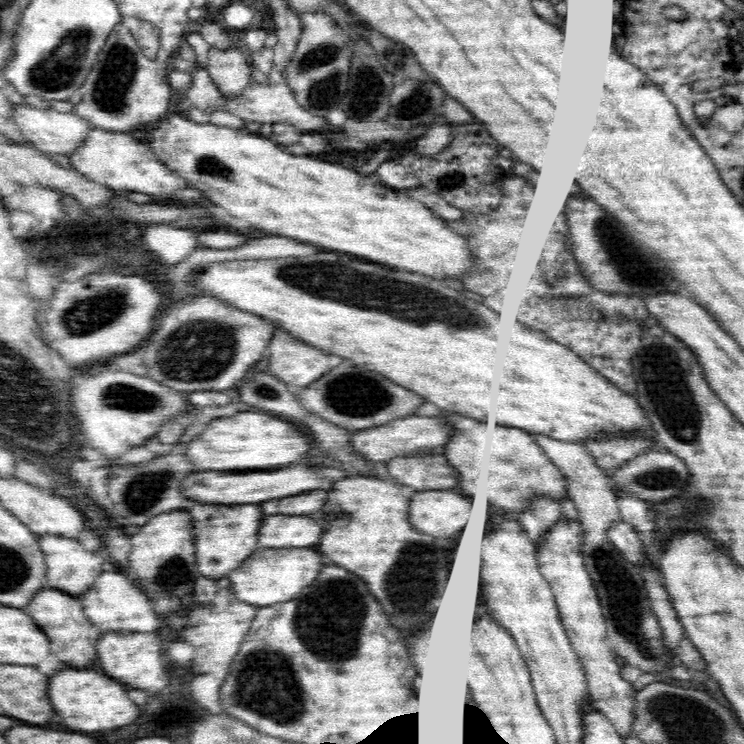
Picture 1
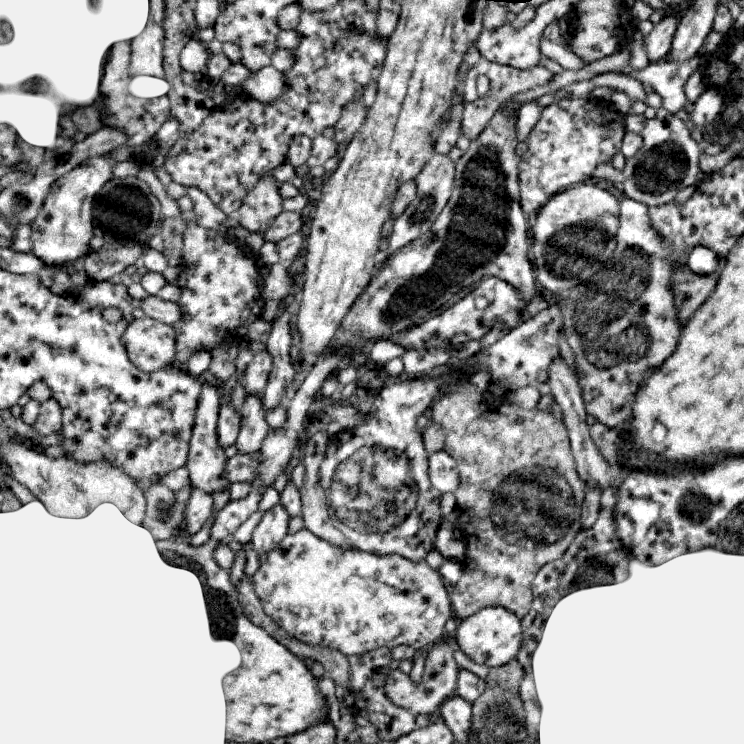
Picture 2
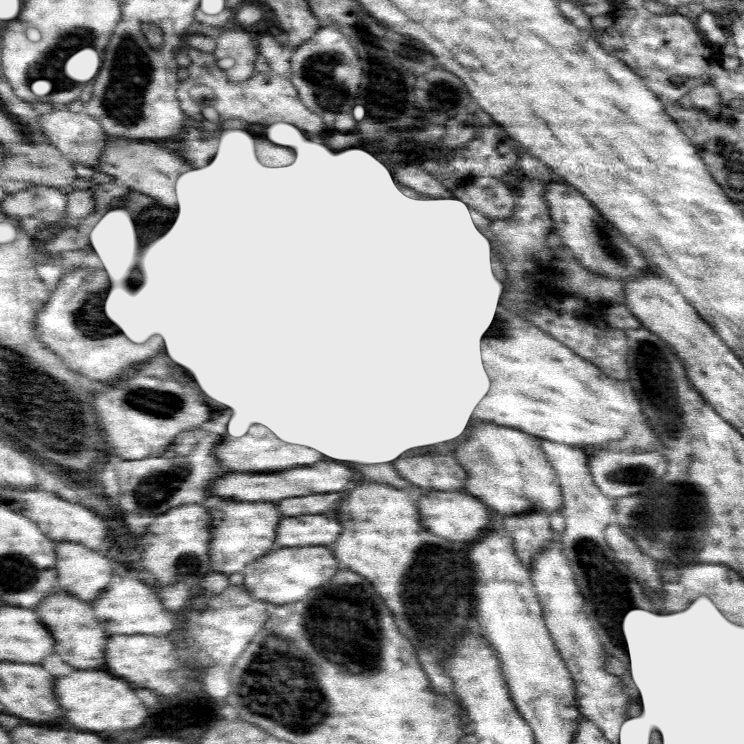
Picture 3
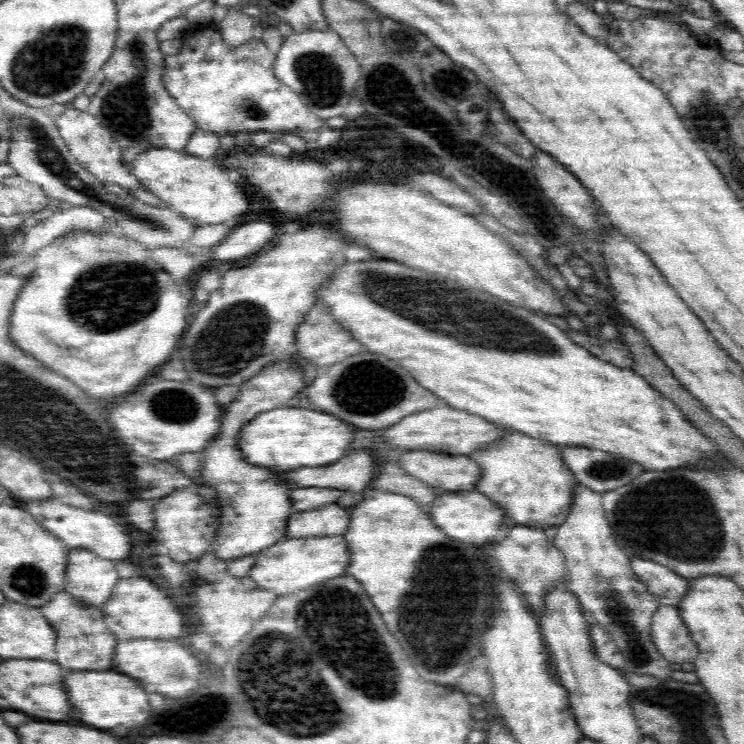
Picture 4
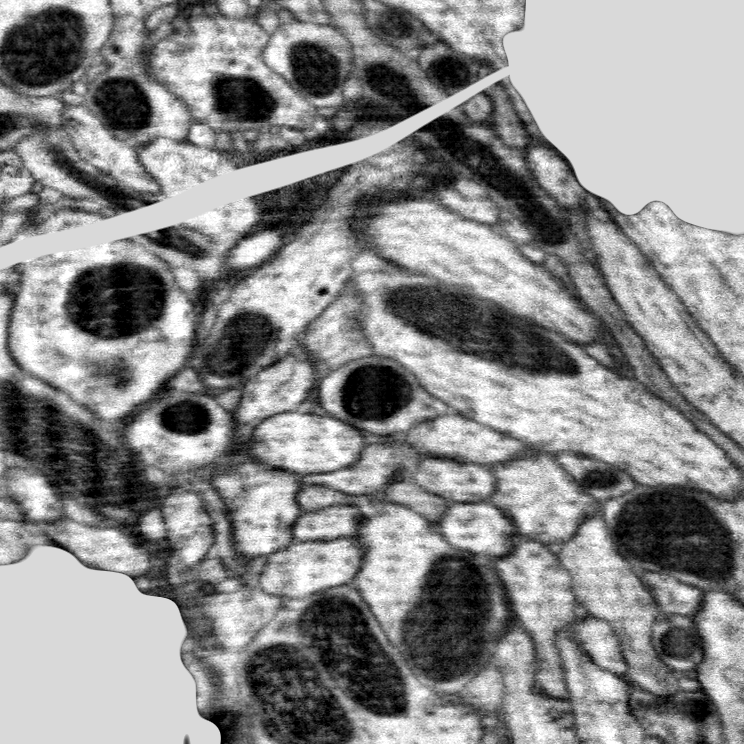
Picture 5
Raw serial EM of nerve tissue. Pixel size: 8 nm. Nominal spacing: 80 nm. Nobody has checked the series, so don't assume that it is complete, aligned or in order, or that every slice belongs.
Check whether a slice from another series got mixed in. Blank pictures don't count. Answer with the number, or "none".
2

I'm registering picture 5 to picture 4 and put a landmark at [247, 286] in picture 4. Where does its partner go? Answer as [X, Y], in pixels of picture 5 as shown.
[252, 299]

